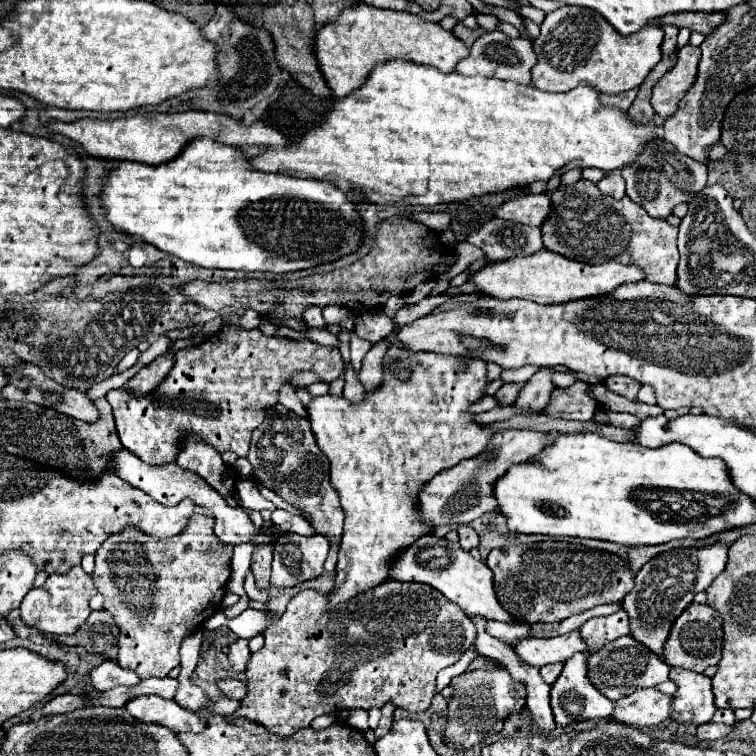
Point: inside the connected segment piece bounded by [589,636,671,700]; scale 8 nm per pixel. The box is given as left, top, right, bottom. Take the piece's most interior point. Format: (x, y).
(634, 666)

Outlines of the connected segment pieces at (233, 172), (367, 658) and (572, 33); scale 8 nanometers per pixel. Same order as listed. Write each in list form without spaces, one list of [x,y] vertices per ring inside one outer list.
[[[193,138],[179,156],[175,156],[169,162],[163,162],[159,166],[149,166],[141,162],[117,162],[111,170],[107,170],[103,186],[101,186],[101,208],[105,210],[105,218],[119,228],[127,236],[135,236],[143,240],[145,244],[151,244],[159,248],[161,252],[167,252],[171,256],[177,256],[189,264],[203,266],[203,268],[233,268],[233,270],[243,270],[243,272],[273,272],[273,274],[283,274],[283,272],[293,272],[293,270],[303,270],[311,268],[323,262],[337,260],[349,252],[355,252],[361,242],[361,218],[357,216],[353,208],[353,200],[349,200],[343,192],[337,192],[335,186],[319,180],[299,180],[299,178],[289,178],[283,174],[265,174],[257,172],[247,164],[247,158],[235,148],[235,146],[225,146],[209,138]]]
[[[387,580],[333,608],[329,608],[329,594],[301,590],[291,598],[279,622],[271,624],[263,636],[265,646],[251,652],[249,668],[245,672],[247,696],[241,700],[241,708],[227,716],[227,720],[243,716],[277,736],[289,736],[301,728],[309,728],[311,720],[321,714],[335,714],[353,708],[381,708],[389,700],[399,708],[425,712],[433,700],[439,670],[455,664],[471,646],[475,626],[457,604],[445,600],[445,596],[431,586]]]
[[[563,6],[545,16],[541,34],[533,40],[537,64],[531,82],[545,92],[569,92],[573,86],[589,84],[603,94],[621,94],[641,86],[645,76],[657,66],[661,60],[661,42],[663,30],[655,24],[621,36],[599,12],[581,6]]]

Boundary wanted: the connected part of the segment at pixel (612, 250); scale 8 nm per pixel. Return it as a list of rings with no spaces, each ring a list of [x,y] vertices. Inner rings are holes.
[[[583,178],[573,186],[559,186],[557,190],[545,194],[551,200],[551,212],[541,224],[543,248],[585,264],[601,264],[605,260],[633,264],[645,272],[645,280],[649,282],[667,286],[675,284],[679,230],[667,220],[651,218],[641,206],[633,204],[629,196],[613,200],[611,196],[601,194],[593,182]]]

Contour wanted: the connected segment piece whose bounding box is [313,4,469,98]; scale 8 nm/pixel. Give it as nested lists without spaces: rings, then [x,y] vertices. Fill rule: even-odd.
[[[353,4],[343,8],[333,22],[315,26],[313,52],[329,90],[335,98],[341,98],[361,86],[375,62],[403,58],[417,64],[435,66],[441,72],[453,72],[457,62],[469,54],[469,48],[449,30],[443,30],[437,22],[429,22],[419,14]]]

